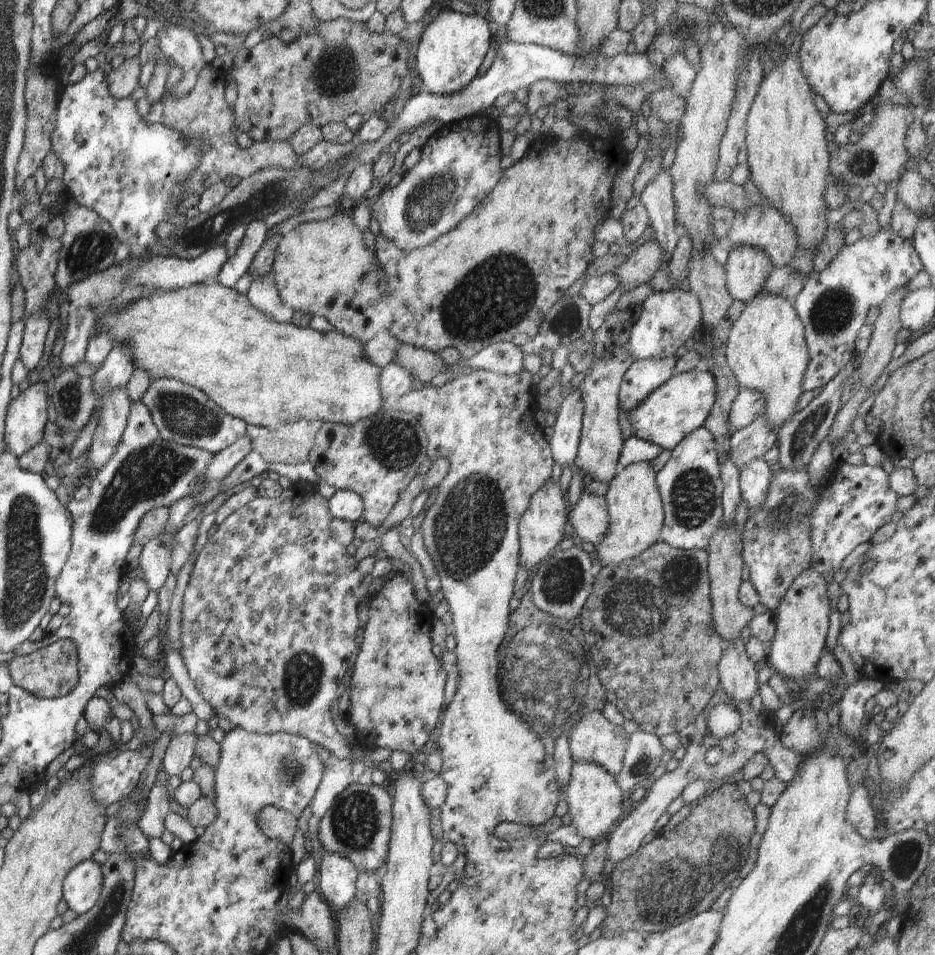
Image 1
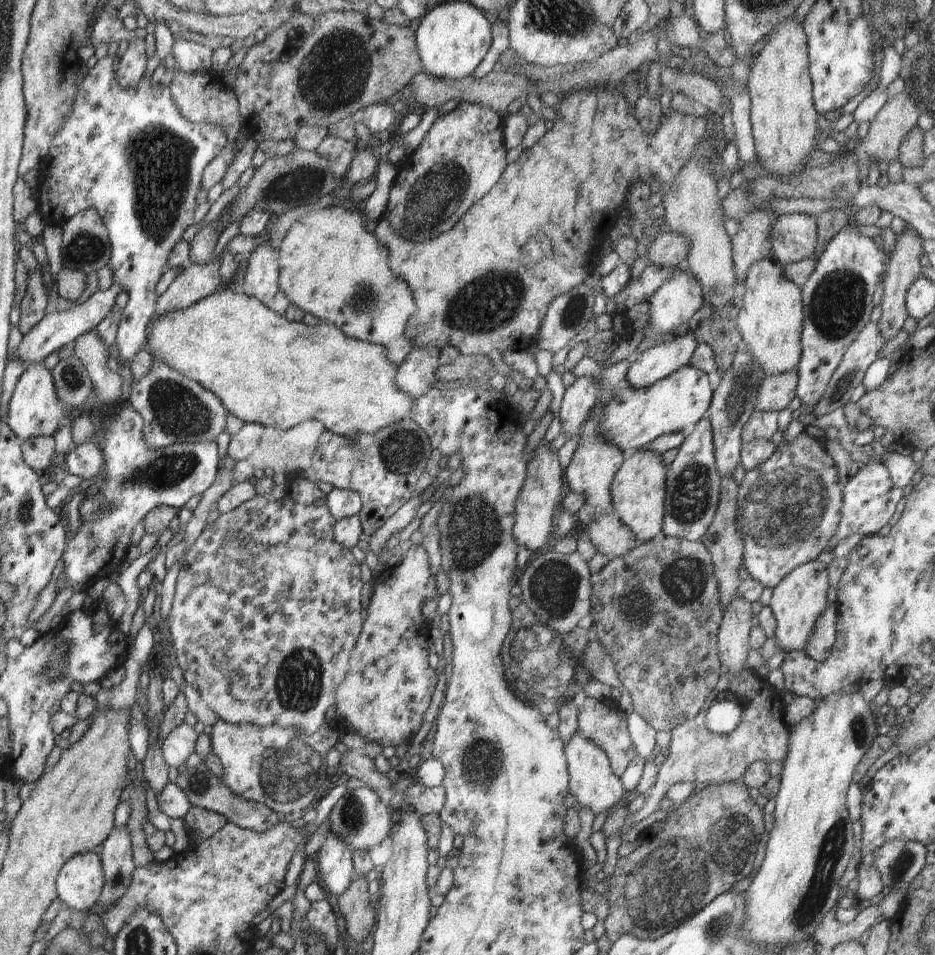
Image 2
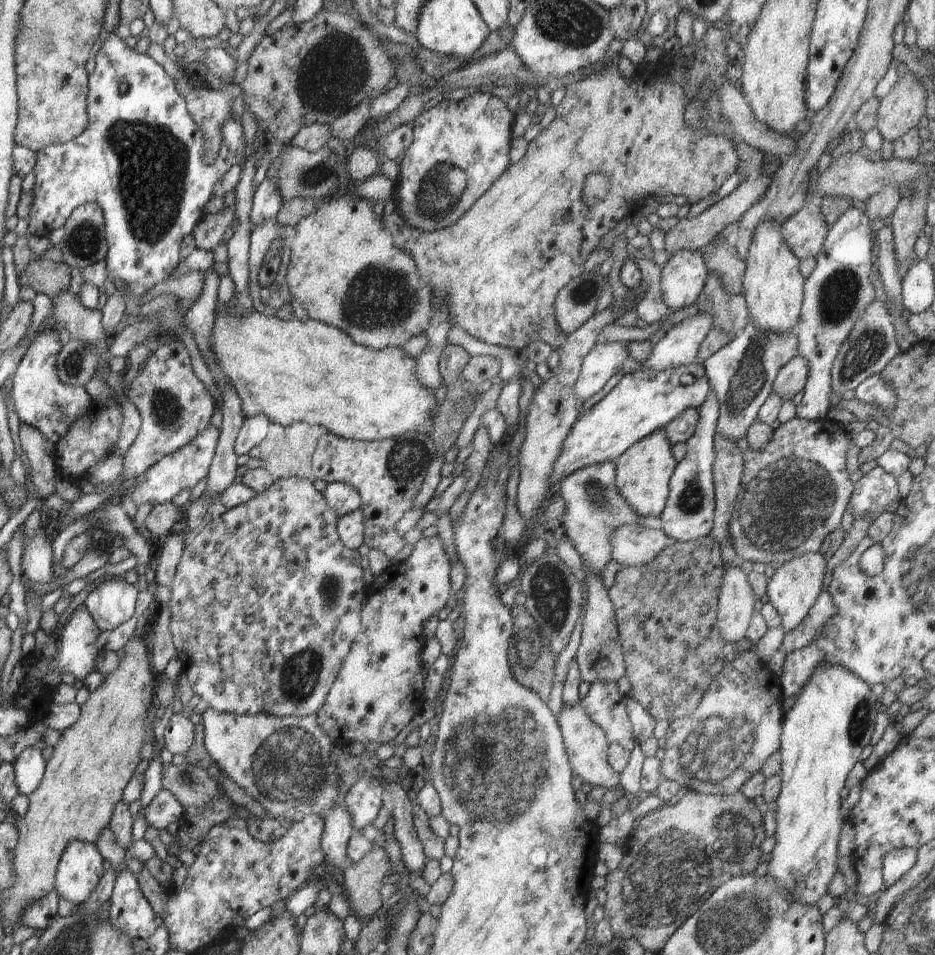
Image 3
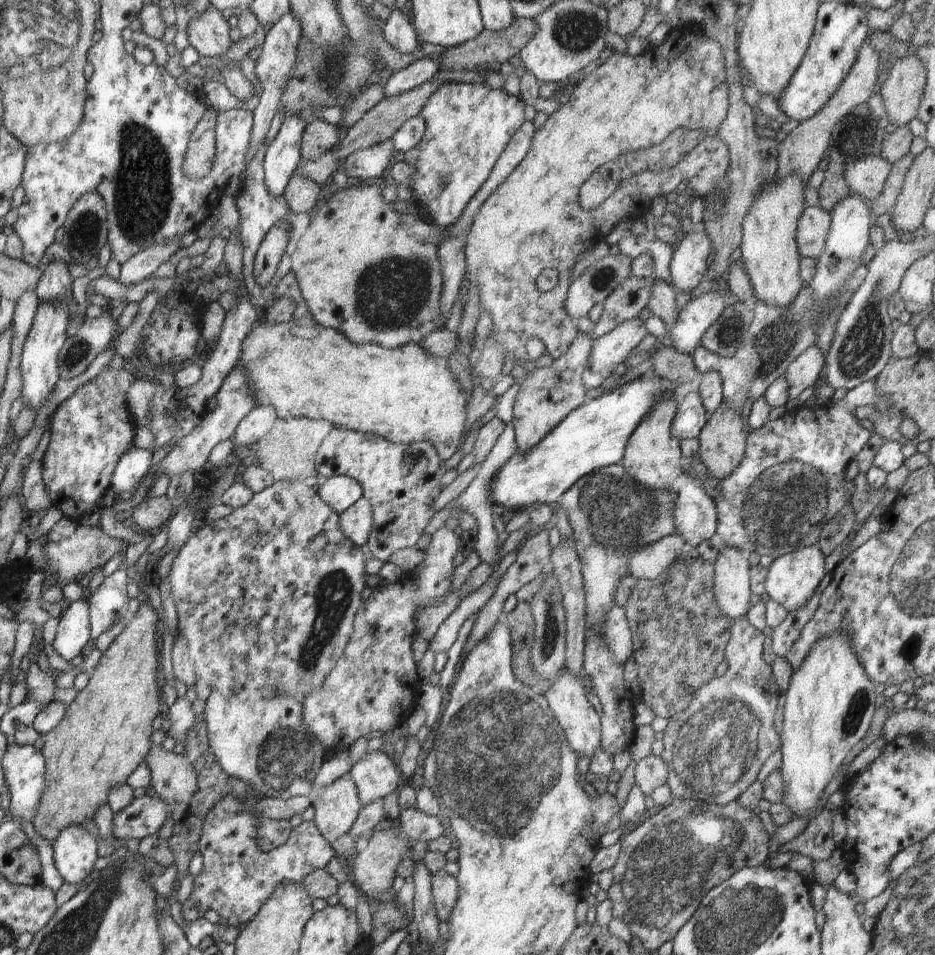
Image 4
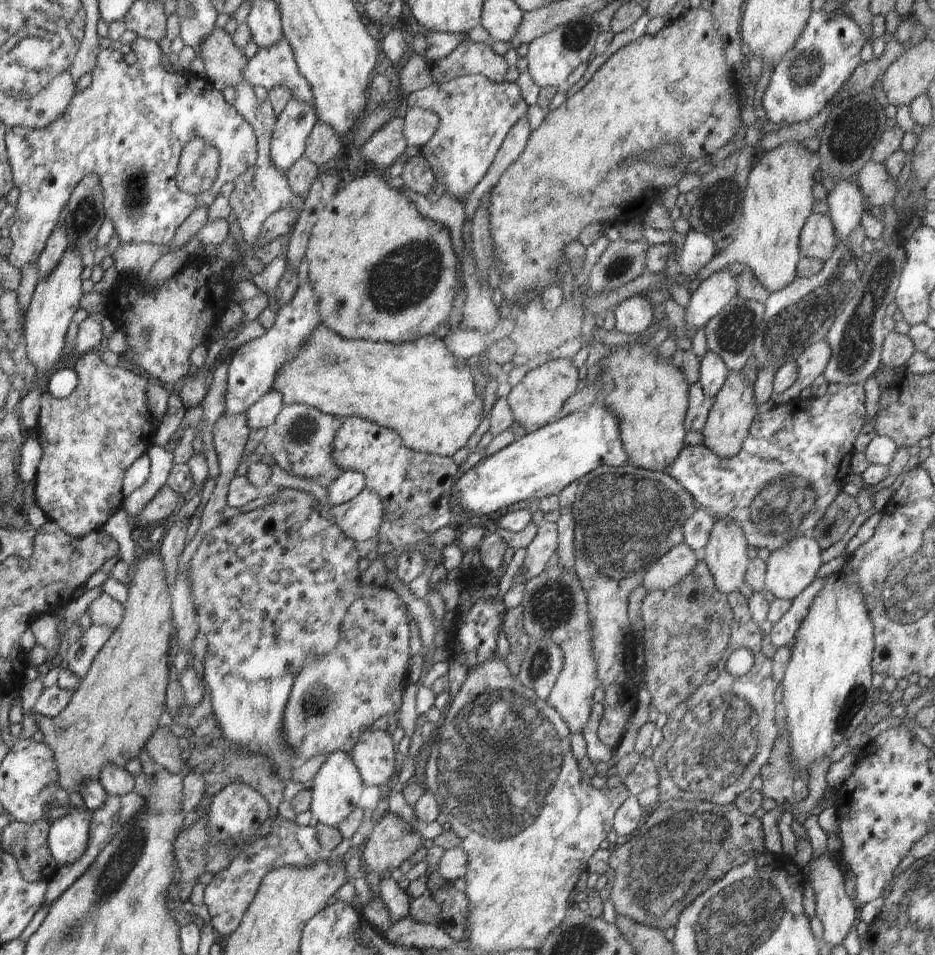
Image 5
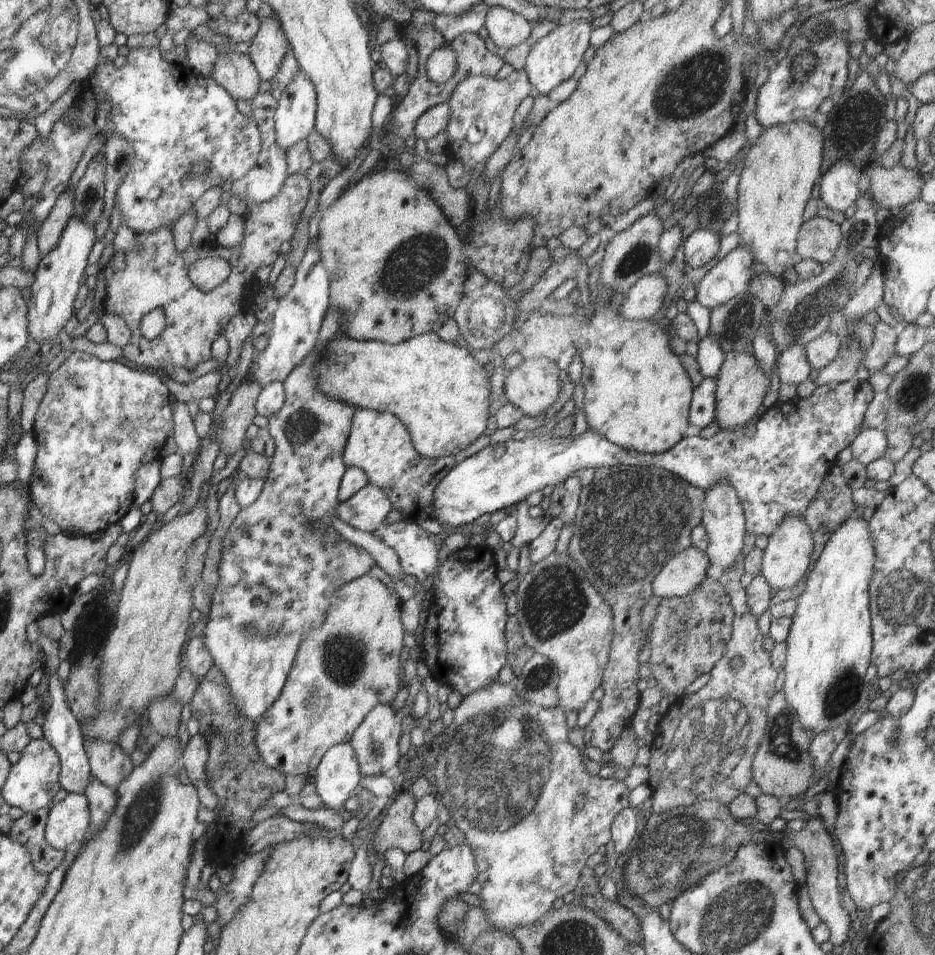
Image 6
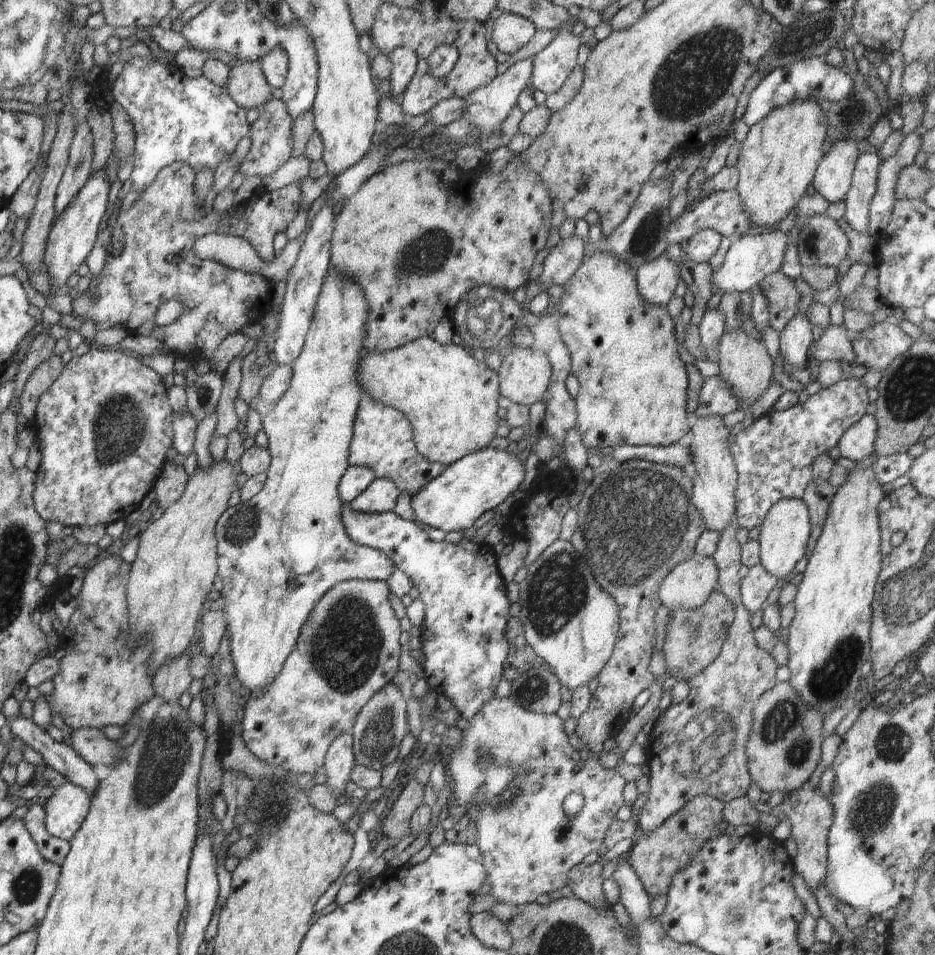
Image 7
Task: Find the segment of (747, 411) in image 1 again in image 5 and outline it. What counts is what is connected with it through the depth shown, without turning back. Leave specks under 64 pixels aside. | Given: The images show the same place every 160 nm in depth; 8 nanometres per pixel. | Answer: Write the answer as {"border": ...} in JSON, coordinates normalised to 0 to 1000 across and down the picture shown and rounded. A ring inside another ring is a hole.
{"border":[[[878,356],[863,362],[858,369],[852,370],[850,378],[853,380],[853,394],[851,400],[843,408],[827,415],[830,424],[842,422],[851,418],[856,410],[881,391],[881,386],[889,374],[889,364],[883,356]]]}

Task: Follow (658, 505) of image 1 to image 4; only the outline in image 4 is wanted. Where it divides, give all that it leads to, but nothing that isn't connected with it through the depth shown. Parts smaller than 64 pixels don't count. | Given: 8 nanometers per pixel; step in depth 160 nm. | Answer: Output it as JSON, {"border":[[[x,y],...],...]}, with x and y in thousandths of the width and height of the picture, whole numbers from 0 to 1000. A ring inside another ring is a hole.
{"border":[[[712,415],[699,425],[699,431],[691,436],[687,444],[676,452],[670,465],[667,479],[661,486],[667,490],[667,494],[680,503],[686,510],[706,515],[719,515],[723,501],[730,496],[730,482],[728,480],[726,462],[717,454],[719,440],[723,435],[726,418]]]}

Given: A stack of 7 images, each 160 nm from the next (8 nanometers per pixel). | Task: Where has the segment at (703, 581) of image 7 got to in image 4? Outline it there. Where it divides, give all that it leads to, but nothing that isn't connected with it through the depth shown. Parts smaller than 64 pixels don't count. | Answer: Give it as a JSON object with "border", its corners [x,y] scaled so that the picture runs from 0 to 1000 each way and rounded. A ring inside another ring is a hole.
{"border":[[[717,559],[704,568],[678,576],[672,584],[673,601],[680,606],[699,607],[735,574],[735,569],[725,560]]]}

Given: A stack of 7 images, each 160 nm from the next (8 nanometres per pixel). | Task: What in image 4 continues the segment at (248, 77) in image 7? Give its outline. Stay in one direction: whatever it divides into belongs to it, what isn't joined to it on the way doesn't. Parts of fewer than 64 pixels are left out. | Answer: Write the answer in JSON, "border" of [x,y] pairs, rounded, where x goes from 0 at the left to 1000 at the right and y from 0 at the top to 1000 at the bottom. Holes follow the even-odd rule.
{"border":[[[227,5],[214,17],[207,17],[199,31],[202,47],[212,58],[220,60],[237,59],[244,54],[249,46],[246,34],[242,19]]]}

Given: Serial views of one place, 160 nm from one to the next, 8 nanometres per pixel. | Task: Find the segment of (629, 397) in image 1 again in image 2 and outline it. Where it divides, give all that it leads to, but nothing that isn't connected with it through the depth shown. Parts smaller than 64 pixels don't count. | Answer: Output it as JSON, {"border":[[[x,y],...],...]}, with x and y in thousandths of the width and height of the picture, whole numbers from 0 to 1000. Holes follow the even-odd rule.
{"border":[[[737,348],[732,352],[724,351],[717,358],[689,366],[672,385],[670,393],[672,402],[676,406],[689,407],[706,400],[729,383],[736,382],[747,360],[741,350]]]}

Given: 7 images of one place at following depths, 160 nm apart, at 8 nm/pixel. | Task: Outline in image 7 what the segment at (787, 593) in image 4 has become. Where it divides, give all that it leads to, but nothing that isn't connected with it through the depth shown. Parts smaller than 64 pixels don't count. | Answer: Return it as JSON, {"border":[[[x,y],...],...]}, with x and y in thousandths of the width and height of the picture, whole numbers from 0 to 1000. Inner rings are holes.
{"border":[[[842,521],[824,531],[818,546],[813,550],[810,563],[813,571],[814,592],[835,609],[845,605],[849,593],[862,580],[864,564],[866,563],[865,536],[859,523]]]}

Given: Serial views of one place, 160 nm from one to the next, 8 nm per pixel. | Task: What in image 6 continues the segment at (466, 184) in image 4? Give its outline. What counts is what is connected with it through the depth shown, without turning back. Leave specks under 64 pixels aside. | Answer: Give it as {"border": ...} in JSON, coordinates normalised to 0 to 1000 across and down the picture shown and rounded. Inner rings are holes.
{"border":[[[551,73],[539,84],[517,79],[501,80],[490,88],[481,105],[481,126],[477,132],[477,159],[481,168],[492,168],[501,178],[517,175],[533,157],[533,153],[545,142],[549,136],[549,125],[558,109],[567,101],[569,88],[561,75]]]}

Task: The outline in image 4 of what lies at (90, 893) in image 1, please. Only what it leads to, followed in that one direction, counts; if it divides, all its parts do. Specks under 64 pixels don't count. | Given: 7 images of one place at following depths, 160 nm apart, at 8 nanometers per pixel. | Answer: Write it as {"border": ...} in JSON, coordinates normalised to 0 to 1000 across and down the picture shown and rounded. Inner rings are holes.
{"border":[[[83,864],[73,865],[64,871],[56,888],[58,906],[65,924],[86,930],[96,920],[96,914],[106,898],[104,881]]]}

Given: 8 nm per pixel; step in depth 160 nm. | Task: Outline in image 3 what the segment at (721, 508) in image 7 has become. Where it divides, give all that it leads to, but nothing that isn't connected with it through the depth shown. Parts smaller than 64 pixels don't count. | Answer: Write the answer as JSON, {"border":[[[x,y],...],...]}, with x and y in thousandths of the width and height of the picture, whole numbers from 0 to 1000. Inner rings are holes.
{"border":[[[789,587],[775,595],[768,626],[767,655],[779,679],[799,668],[807,629],[799,603],[790,595]]]}

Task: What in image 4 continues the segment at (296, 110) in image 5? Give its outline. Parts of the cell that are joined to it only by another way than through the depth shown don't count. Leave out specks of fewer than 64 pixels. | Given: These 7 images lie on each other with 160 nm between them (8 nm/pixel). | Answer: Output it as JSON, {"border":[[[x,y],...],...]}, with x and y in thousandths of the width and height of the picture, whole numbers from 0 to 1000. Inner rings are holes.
{"border":[[[319,121],[303,126],[302,134],[286,156],[282,172],[282,193],[289,205],[303,205],[322,164],[323,142],[327,129]]]}

